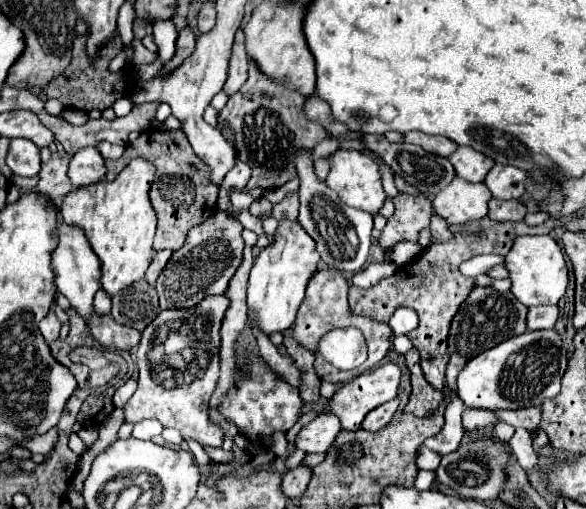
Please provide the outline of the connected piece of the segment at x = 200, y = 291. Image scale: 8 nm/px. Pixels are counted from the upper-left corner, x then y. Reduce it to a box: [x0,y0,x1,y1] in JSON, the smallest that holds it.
[154,211,244,309]

